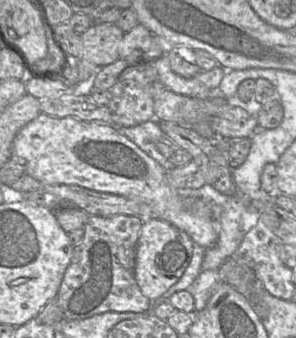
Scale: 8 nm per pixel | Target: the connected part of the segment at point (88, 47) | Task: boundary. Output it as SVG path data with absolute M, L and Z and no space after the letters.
M115 23L91 25L80 34L78 60L86 60L98 67L114 63L119 59L118 48L124 34Z

